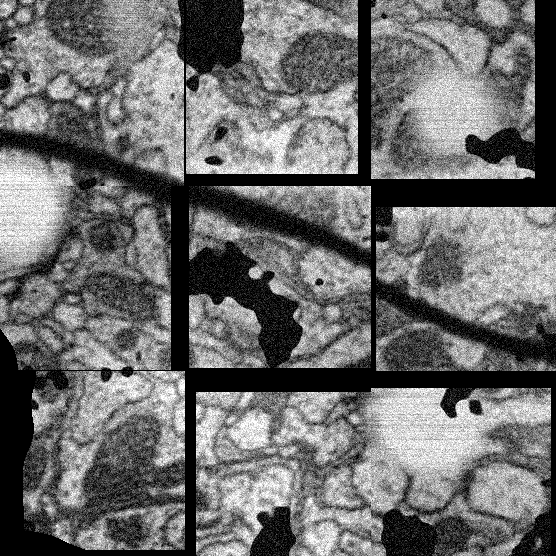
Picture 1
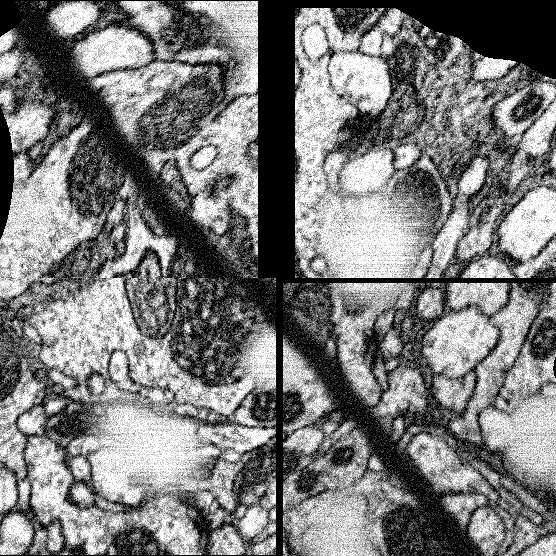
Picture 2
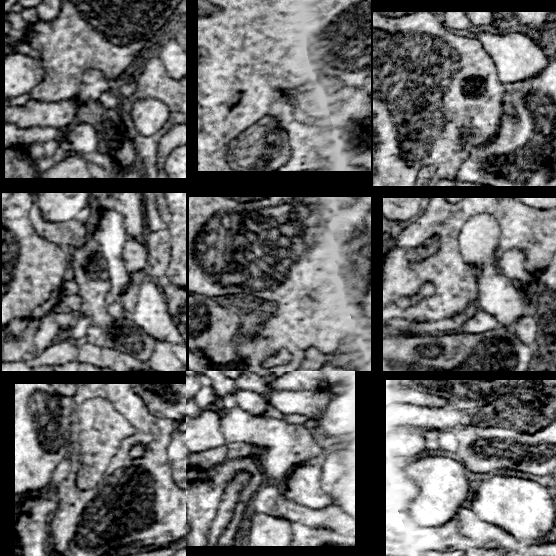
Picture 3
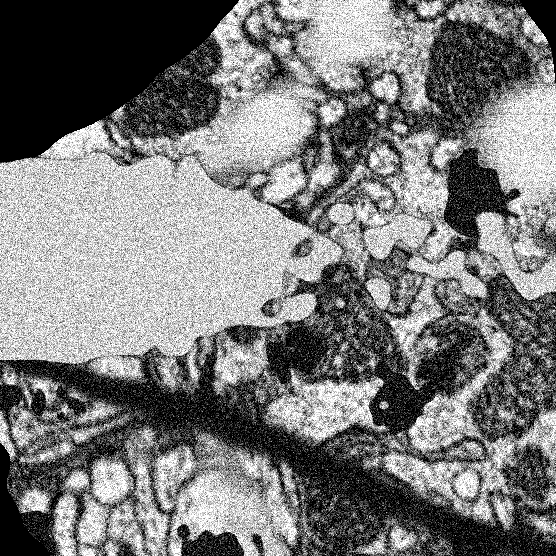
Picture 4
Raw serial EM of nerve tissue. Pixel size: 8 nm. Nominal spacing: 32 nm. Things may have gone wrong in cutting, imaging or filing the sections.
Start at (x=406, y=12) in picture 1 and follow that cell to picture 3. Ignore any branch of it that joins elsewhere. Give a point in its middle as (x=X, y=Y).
(x=456, y=20)

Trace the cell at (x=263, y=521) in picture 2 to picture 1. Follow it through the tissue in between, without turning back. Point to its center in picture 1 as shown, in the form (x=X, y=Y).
(x=73, y=316)

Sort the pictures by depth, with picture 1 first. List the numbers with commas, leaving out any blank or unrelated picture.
1, 2, 4, 3

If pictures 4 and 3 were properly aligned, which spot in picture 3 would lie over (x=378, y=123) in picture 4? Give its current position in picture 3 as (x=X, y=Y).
(x=117, y=104)

